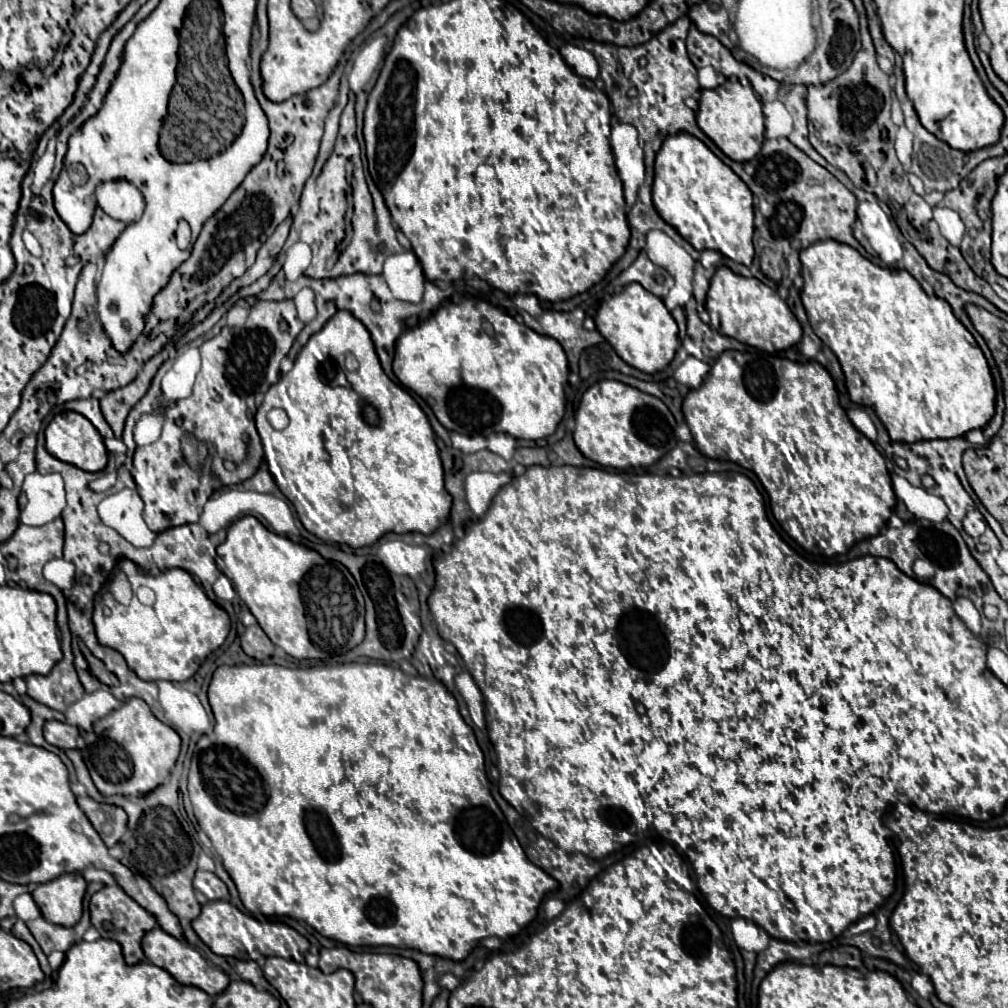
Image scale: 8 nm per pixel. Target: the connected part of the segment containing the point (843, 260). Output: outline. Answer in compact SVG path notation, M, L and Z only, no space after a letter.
M825 240L825 242L817 242L811 248L805 248L801 252L801 266L803 266L803 290L801 290L801 300L803 306L807 310L809 322L813 326L813 332L833 350L833 354L839 358L839 364L843 368L845 374L845 382L847 382L847 390L849 390L849 398L859 404L859 406L869 406L873 408L873 412L877 414L877 418L883 422L885 430L889 432L889 436L893 440L901 440L901 442L919 442L919 440L937 440L937 438L959 438L965 436L969 430L975 428L985 428L993 414L995 414L995 382L989 370L989 364L981 352L981 348L977 346L975 338L971 336L971 332L955 318L955 314L951 312L951 306L945 300L929 298L925 294L925 290L921 288L921 284L907 272L907 270L891 270L891 268L881 268L873 262L869 262L867 258L863 258L855 248L847 246L847 244L839 244L835 240Z

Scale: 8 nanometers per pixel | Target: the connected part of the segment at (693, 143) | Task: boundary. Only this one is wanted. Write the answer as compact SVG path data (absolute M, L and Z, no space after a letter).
M681 132L679 136L669 136L663 142L663 148L657 152L655 160L655 182L653 182L653 204L659 216L671 224L695 250L716 250L725 257L751 266L753 250L753 194L747 184L723 164L701 140Z

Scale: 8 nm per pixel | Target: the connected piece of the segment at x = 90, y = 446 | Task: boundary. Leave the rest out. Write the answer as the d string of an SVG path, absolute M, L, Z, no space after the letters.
M77 412L55 414L51 424L45 428L45 440L47 452L61 462L73 464L85 472L101 472L107 466L107 448L103 444L103 438L99 436L99 432L95 432L95 426Z

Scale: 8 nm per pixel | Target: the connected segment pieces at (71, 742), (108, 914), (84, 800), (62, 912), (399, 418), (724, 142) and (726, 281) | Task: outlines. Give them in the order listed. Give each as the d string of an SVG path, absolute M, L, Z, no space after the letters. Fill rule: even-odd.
M47 722L45 728L43 728L43 734L45 734L45 740L61 750L73 750L77 748L77 736L79 736L79 730L71 724L65 724L65 722Z
M119 884L105 886L97 894L93 894L91 904L89 904L89 910L91 910L91 922L99 930L99 934L103 938L111 938L111 940L117 940L121 944L125 962L129 966L139 964L139 962L145 960L145 954L143 954L143 948L141 948L141 940L143 940L143 936L149 930L153 930L157 926L157 918L153 914L149 914L131 896L127 896Z
M89 796L77 798L77 804L85 812L93 828L99 832L103 842L109 844L109 848L117 846L121 836L127 832L127 814L119 806L95 802Z
M63 874L33 890L33 898L45 920L71 926L81 920L87 882L81 874Z
M347 310L337 312L321 332L311 336L299 352L295 366L267 390L255 414L255 426L263 442L265 462L279 490L295 506L305 530L323 542L365 548L373 546L389 532L433 534L439 526L449 522L453 498L445 488L435 432L411 394L383 372L369 330ZM347 352L359 362L355 372L349 372L343 366ZM363 398L377 406L381 414L381 424L377 428L371 428L361 420L359 410ZM273 408L283 408L287 412L289 426L285 430L275 430L267 422L267 412Z
M725 82L715 90L701 90L697 126L715 142L715 146L735 162L751 160L765 142L765 124L761 100L751 86L741 86L739 82Z
M721 266L711 278L711 288L707 292L707 312L715 330L763 352L783 352L801 340L799 320L775 290L757 278L739 276L725 266Z

